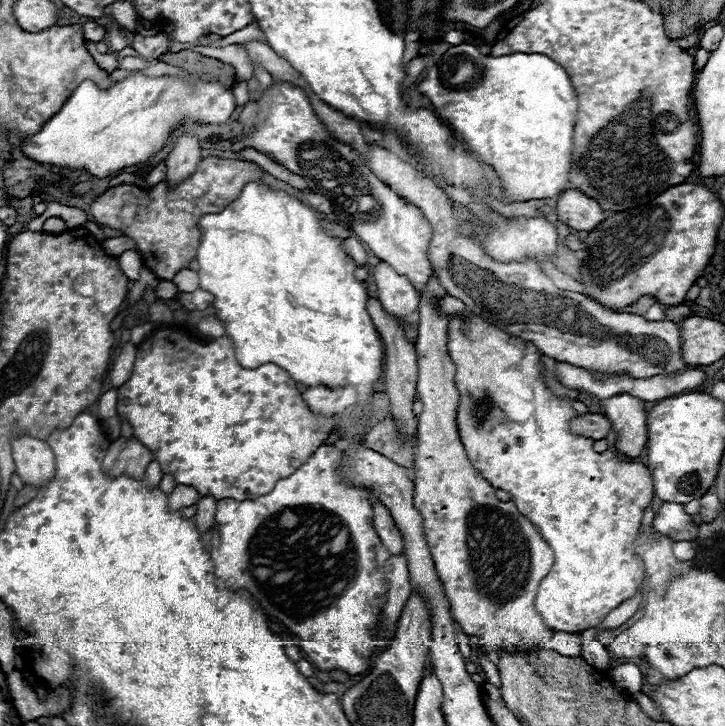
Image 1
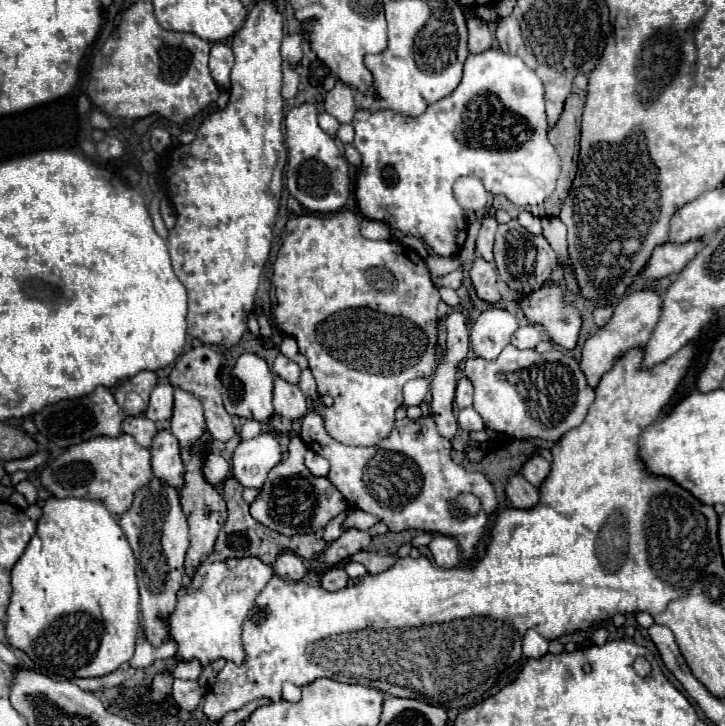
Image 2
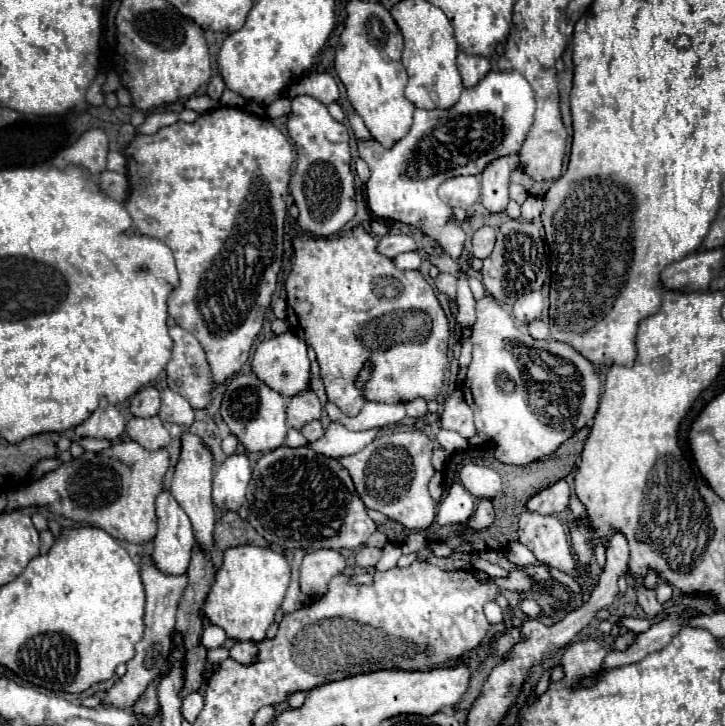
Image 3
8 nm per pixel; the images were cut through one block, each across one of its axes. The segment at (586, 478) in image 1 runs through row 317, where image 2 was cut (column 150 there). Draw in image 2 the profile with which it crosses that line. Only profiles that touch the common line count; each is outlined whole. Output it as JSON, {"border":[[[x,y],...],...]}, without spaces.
{"border":[[[120,434],[118,438],[96,436],[92,440],[70,446],[58,458],[50,460],[50,476],[48,476],[48,468],[40,472],[40,480],[44,488],[50,490],[52,496],[102,500],[112,512],[112,516],[126,512],[132,504],[134,490],[142,488],[146,482],[150,482],[150,478],[152,478],[150,450],[138,446],[136,440],[128,434]]]}

